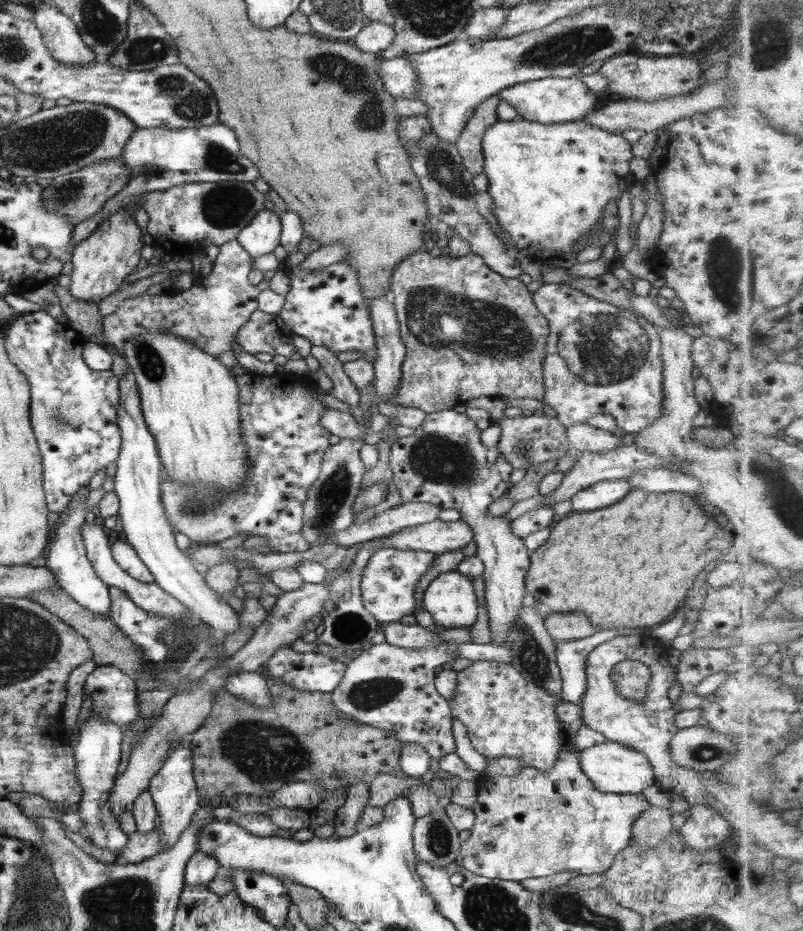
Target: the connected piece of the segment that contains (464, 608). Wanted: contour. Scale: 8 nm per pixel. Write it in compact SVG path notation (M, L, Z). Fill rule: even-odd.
M450 571L440 573L430 582L421 597L434 625L446 629L472 627L478 616L478 600L472 579Z

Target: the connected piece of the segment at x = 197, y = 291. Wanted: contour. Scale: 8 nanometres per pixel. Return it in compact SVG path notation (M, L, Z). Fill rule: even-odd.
M234 239L218 248L220 252L212 262L210 274L196 277L193 287L177 296L151 295L146 291L125 299L114 313L103 317L104 336L96 343L104 348L112 345L123 356L122 348L128 337L150 331L170 331L176 337L192 341L217 360L221 353L237 351L236 333L258 309L258 290L248 281L253 268L242 245Z

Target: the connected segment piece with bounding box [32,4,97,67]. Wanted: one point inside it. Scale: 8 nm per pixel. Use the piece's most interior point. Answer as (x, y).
(60, 34)

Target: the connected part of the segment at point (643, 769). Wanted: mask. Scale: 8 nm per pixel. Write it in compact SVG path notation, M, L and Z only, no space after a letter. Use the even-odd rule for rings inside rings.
M604 741L583 748L579 752L579 762L584 774L600 792L614 794L640 794L648 786L655 784L654 770L647 756L618 742Z

